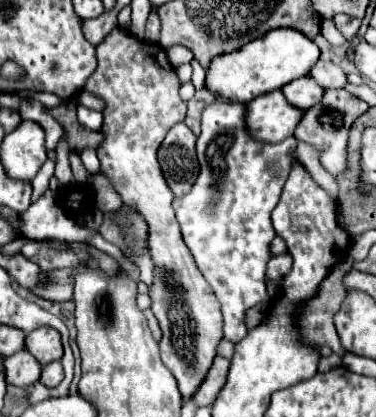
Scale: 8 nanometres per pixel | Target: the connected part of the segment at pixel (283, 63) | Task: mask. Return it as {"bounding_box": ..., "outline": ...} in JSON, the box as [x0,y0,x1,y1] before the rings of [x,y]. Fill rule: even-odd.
{"bounding_box":[205,28,319,104],"outline":[[[275,28],[269,30],[263,38],[247,42],[247,46],[241,46],[231,54],[219,54],[219,58],[213,58],[211,66],[207,68],[205,88],[225,102],[247,104],[259,94],[267,94],[295,78],[307,76],[317,58],[319,48],[313,40],[293,28]]]}

